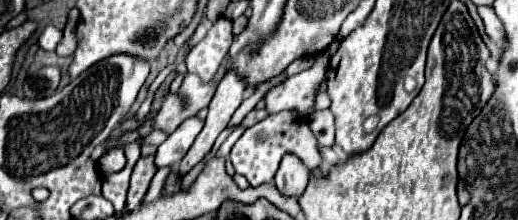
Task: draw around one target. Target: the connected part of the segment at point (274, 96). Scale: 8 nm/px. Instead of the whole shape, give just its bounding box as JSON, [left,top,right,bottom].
[264,61,326,117]

